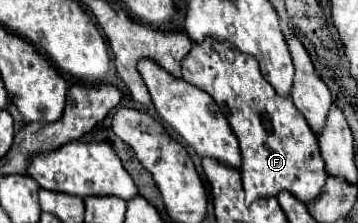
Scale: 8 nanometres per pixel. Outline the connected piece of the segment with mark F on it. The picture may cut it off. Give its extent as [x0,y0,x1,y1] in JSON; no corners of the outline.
[181,38,325,204]

